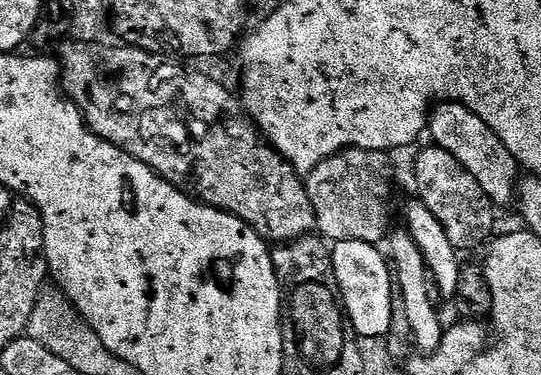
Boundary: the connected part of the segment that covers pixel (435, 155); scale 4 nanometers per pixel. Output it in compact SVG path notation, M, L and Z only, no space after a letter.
M429 144L429 149L421 148L417 155L416 172L414 181L418 192L418 200L421 201L438 219L442 225L450 243L457 251L464 251L467 245L476 245L483 239L484 233L492 229L492 212L494 206L492 200L485 195L482 187L478 187L478 179L470 175L439 145Z

